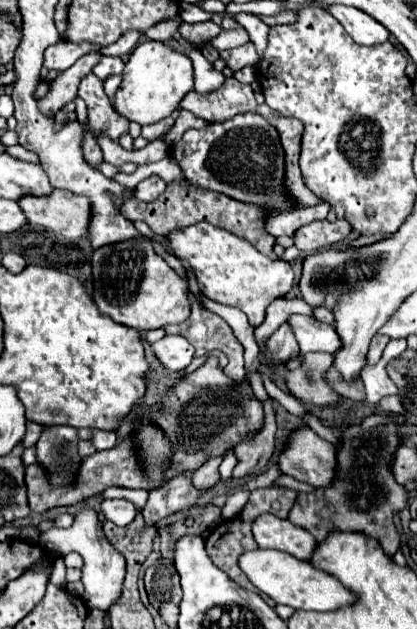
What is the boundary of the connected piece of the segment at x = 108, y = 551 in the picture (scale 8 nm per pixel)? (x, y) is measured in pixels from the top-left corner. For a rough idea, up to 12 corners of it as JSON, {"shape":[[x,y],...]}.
{"shape":[[94,509],[40,545],[82,555],[84,603],[108,611],[122,595],[124,557],[102,533]]}

